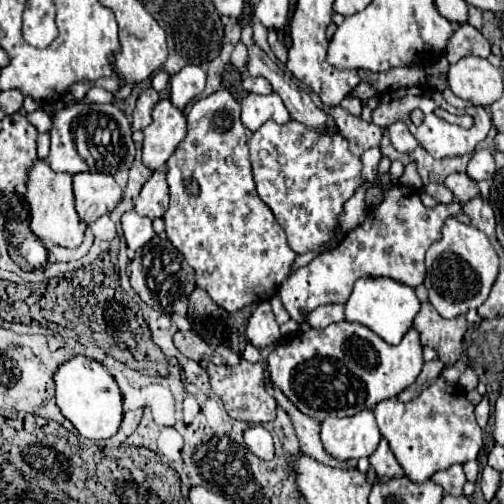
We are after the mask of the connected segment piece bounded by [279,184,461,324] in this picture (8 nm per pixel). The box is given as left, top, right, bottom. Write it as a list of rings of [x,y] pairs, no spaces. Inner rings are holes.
[[[393,186],[383,202],[367,212],[361,226],[351,230],[343,242],[331,252],[321,252],[307,266],[297,268],[279,288],[279,298],[295,322],[307,320],[309,312],[323,304],[345,304],[351,296],[351,288],[359,276],[391,276],[393,280],[403,280],[403,284],[419,286],[425,278],[425,252],[439,240],[441,226],[447,216],[459,214],[461,204],[437,204],[435,208],[425,208],[417,190],[407,186]]]

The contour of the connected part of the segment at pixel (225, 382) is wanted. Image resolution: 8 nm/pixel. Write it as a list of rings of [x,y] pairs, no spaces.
[[[241,360],[237,366],[215,366],[209,362],[207,372],[209,372],[213,394],[223,400],[225,410],[231,418],[243,420],[247,424],[263,424],[263,422],[275,420],[277,402],[271,394],[267,394],[263,386],[263,364],[261,362],[251,364],[247,360]]]

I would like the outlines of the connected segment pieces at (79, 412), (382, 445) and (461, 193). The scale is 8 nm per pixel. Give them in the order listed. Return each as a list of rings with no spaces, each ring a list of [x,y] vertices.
[[[73,356],[67,364],[59,366],[59,372],[55,374],[55,388],[61,412],[73,422],[81,436],[89,440],[103,440],[111,438],[119,430],[123,420],[123,398],[115,378],[103,368],[103,364],[85,356]]]
[[[381,438],[377,450],[369,456],[369,462],[371,462],[371,466],[375,468],[375,472],[379,476],[387,476],[387,478],[391,478],[391,476],[403,476],[403,468],[395,460],[395,456],[393,456],[393,452],[391,452],[391,448],[389,448],[385,438]]]
[[[451,174],[445,178],[445,186],[453,192],[453,196],[465,204],[469,200],[473,200],[479,194],[477,182],[473,182],[467,174]]]

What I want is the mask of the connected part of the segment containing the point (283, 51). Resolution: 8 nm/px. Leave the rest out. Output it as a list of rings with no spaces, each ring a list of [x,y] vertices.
[[[269,32],[269,46],[271,46],[273,54],[277,56],[277,60],[285,64],[285,62],[287,62],[287,48],[285,48],[285,44],[279,40],[277,32]]]

